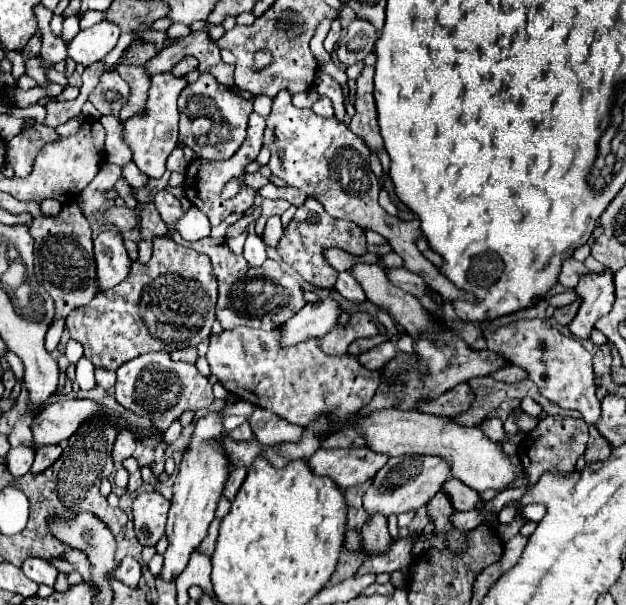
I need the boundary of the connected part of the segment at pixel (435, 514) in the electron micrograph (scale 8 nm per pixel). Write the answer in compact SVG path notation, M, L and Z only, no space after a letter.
M442 491L434 495L434 499L426 505L428 507L428 513L432 517L432 523L434 523L434 531L438 535L444 535L448 531L452 531L452 523L450 523L450 515L454 513L450 501L448 501L448 495L444 495Z

